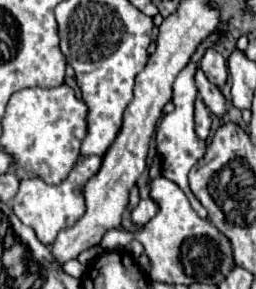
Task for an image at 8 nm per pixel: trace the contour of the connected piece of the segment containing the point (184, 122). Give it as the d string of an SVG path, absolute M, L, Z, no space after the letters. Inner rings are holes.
M212 33L208 39L204 39L202 45L198 47L198 51L192 55L190 63L188 63L188 65L180 71L180 75L176 77L176 81L174 81L174 95L172 95L172 101L174 101L176 109L160 119L158 131L156 131L156 145L158 145L160 161L162 161L162 175L164 175L166 179L174 181L174 183L186 193L186 197L188 197L192 209L198 213L200 219L208 219L208 211L200 205L200 201L194 197L194 193L192 193L190 187L188 187L188 173L190 173L190 169L192 169L194 163L196 163L198 159L202 159L204 153L206 153L206 141L198 139L198 135L194 133L194 101L196 101L196 93L198 93L198 91L196 91L196 85L194 85L194 71L198 69L198 61L202 59L204 51L206 51L216 39L220 39L220 33Z

